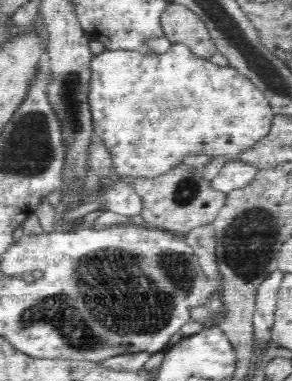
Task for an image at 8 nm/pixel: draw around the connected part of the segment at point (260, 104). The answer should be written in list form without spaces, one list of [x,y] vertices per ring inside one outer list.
[[[172,43],[172,45],[164,50],[157,51],[154,54],[141,54],[140,52],[129,50],[100,50],[96,51],[90,62],[91,82],[89,82],[88,103],[92,114],[92,125],[94,136],[97,141],[105,143],[107,149],[111,151],[111,159],[113,159],[113,170],[115,179],[152,179],[161,176],[165,172],[169,172],[178,164],[182,163],[182,158],[187,155],[209,155],[209,158],[225,156],[229,157],[241,154],[244,150],[251,148],[258,140],[267,136],[270,131],[273,117],[275,116],[269,101],[265,95],[252,84],[243,74],[239,73],[231,65],[219,66],[211,63],[208,59],[195,56],[190,48],[183,43]]]

